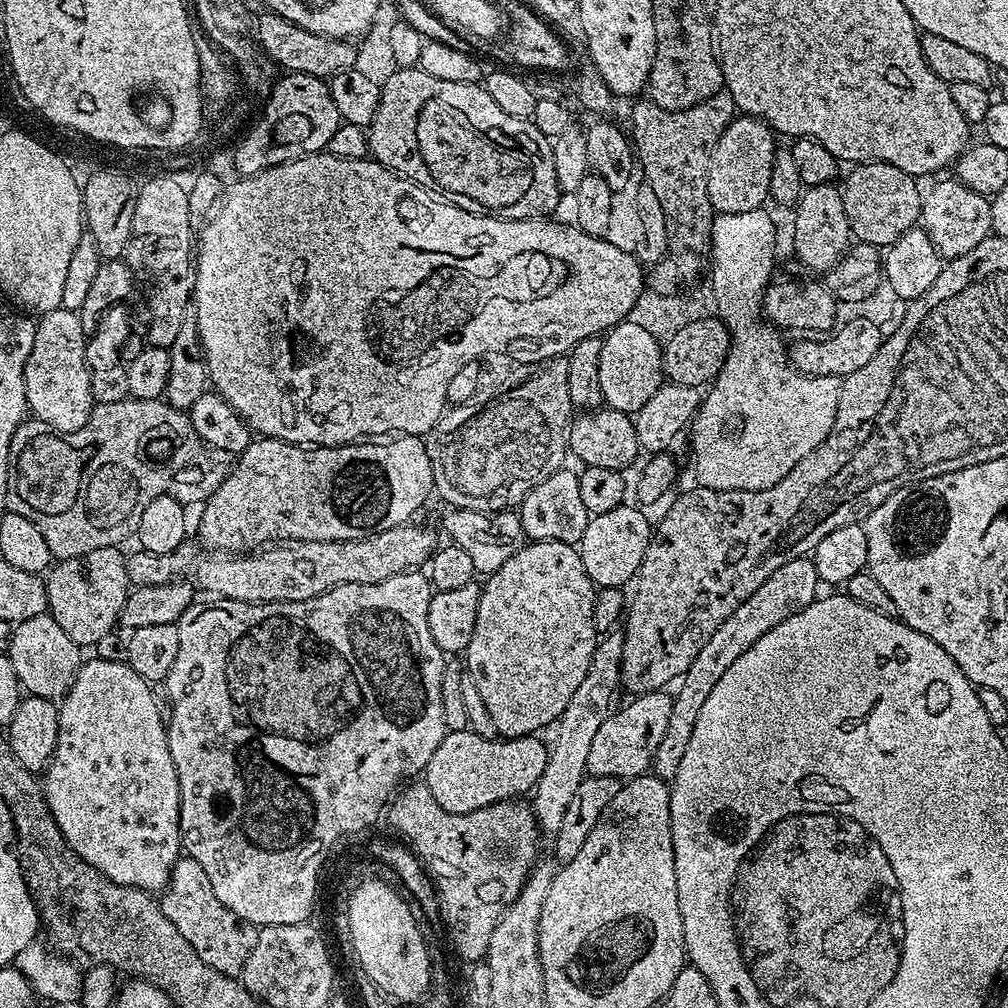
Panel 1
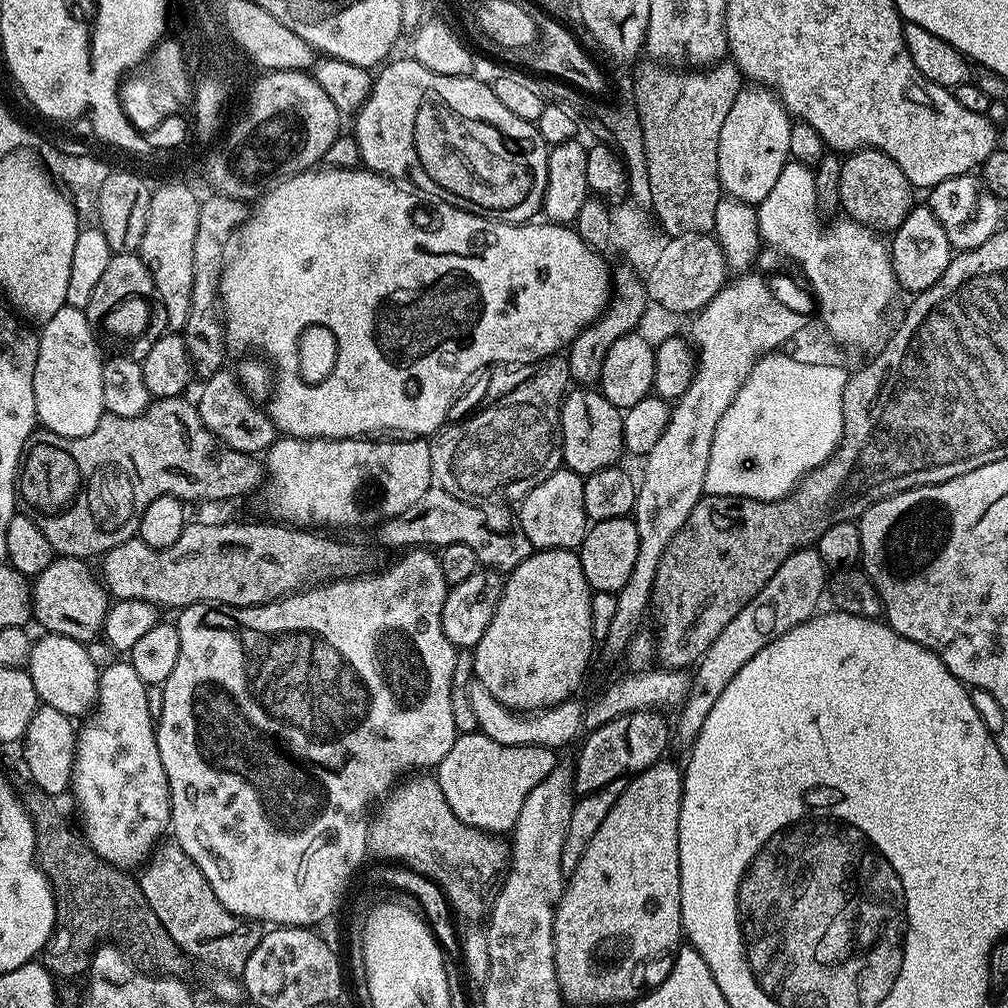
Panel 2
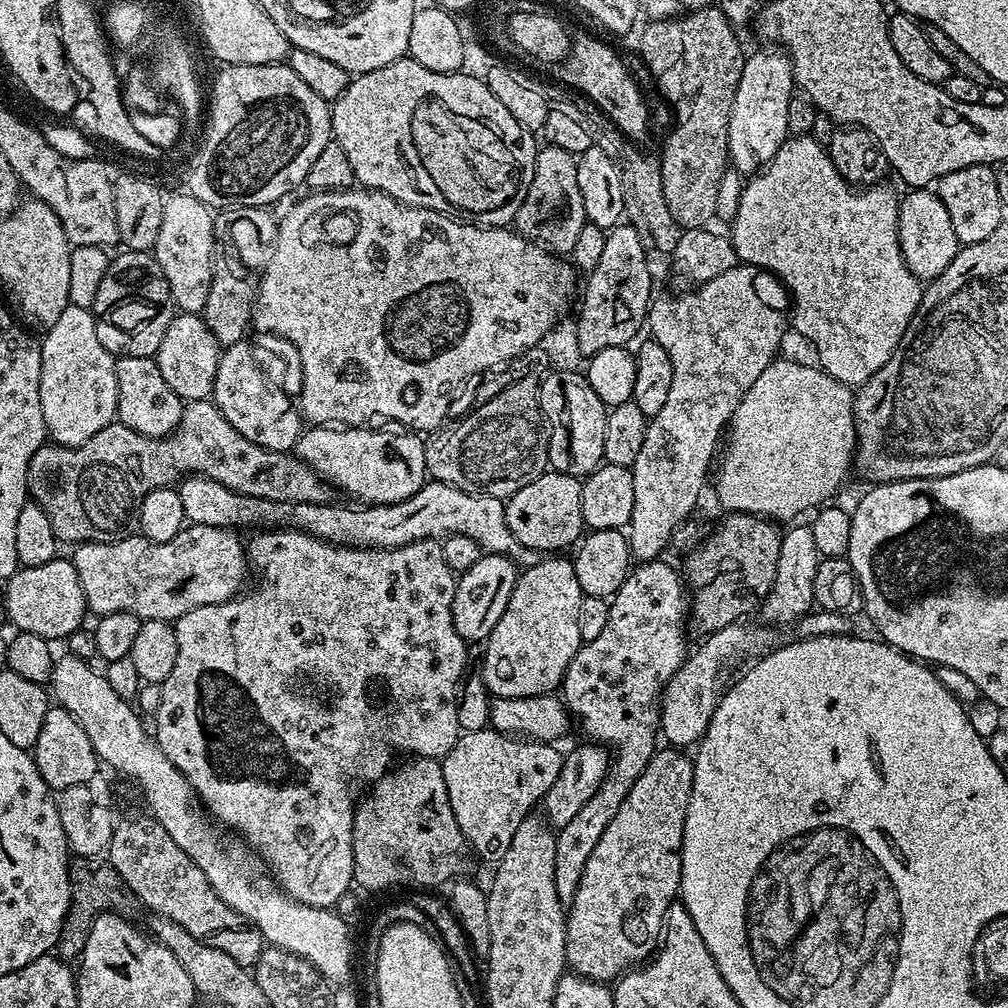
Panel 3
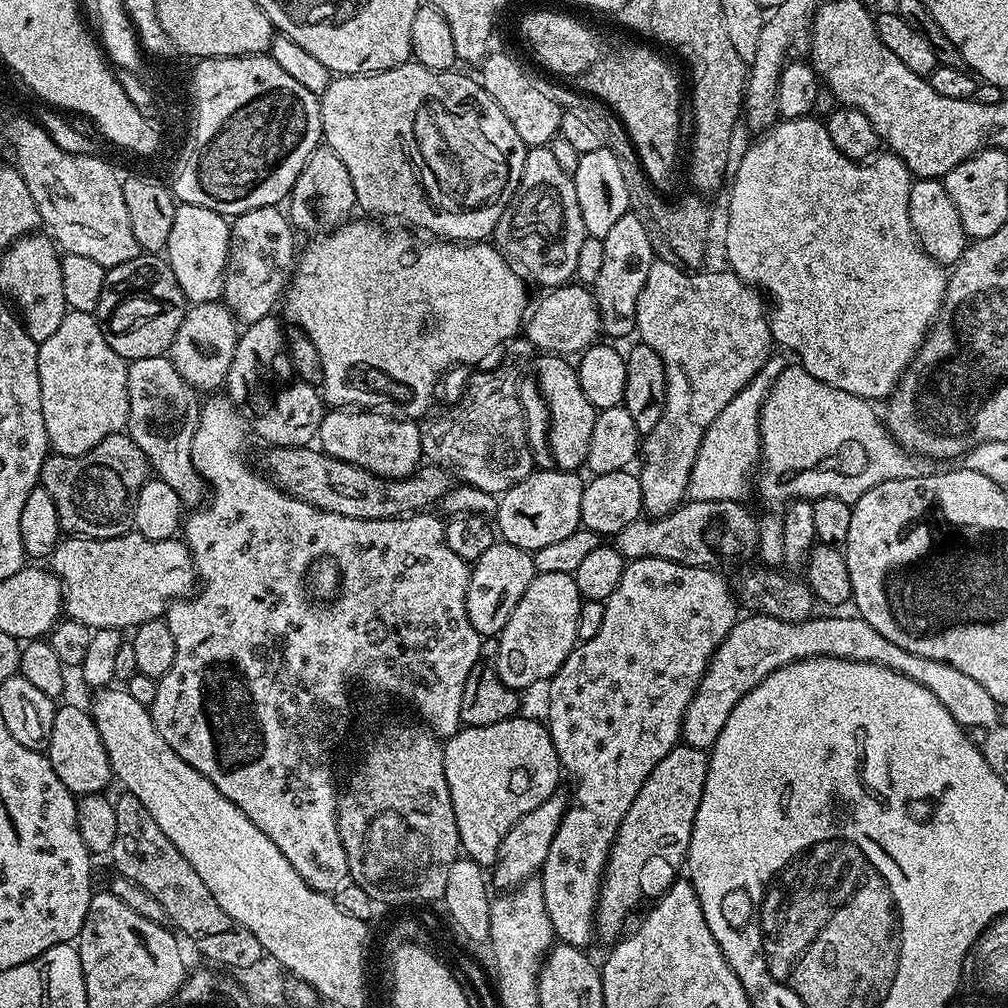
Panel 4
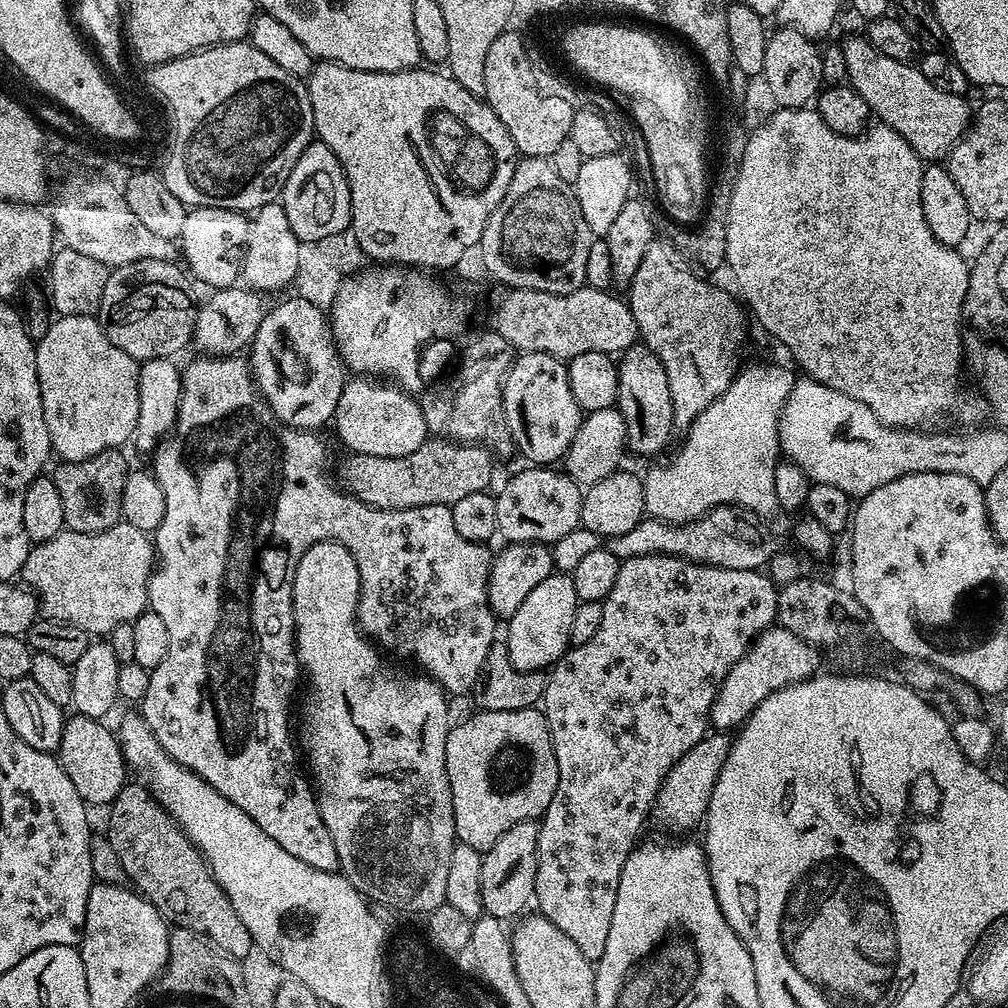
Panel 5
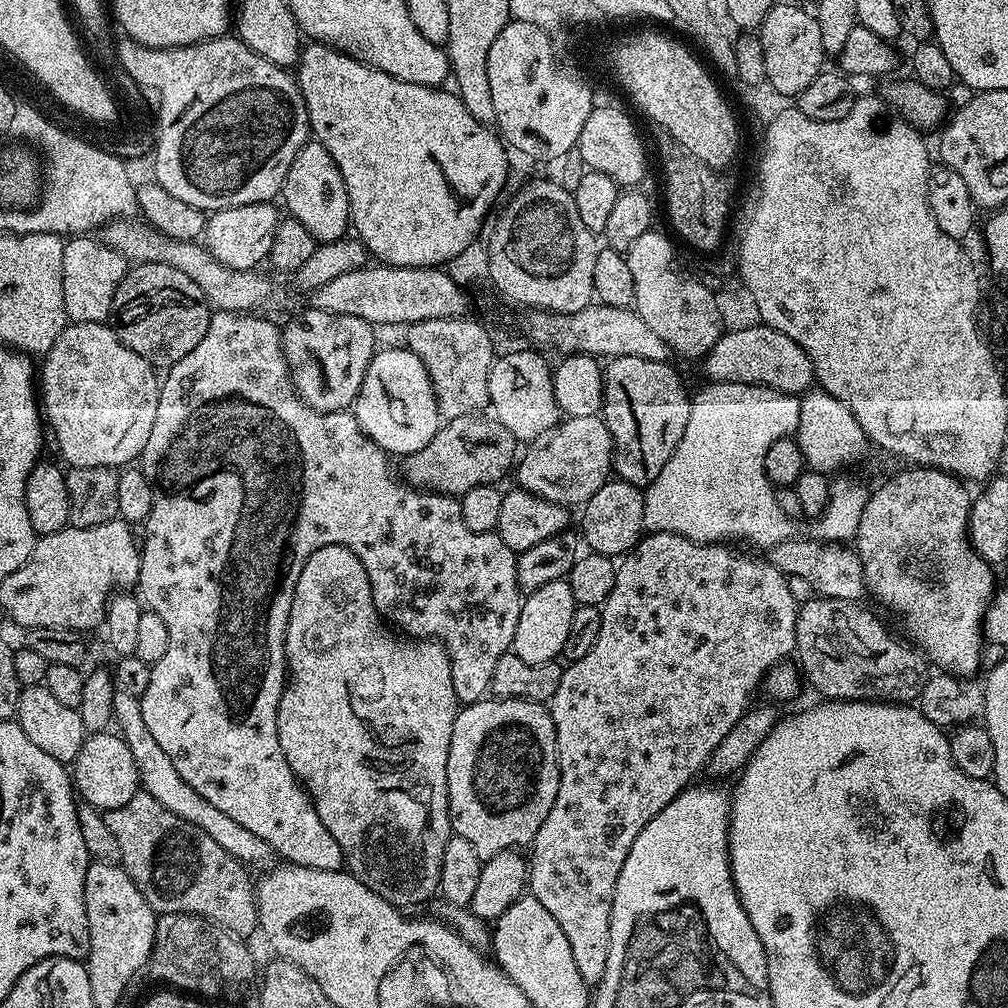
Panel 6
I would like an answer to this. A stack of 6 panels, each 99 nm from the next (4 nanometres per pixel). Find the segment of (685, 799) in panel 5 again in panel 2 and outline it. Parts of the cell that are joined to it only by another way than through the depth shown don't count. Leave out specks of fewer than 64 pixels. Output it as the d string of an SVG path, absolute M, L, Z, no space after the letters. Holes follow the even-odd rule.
M661 758L648 768L635 773L628 780L626 790L614 802L610 814L602 821L602 826L590 838L590 846L582 854L578 866L567 877L564 892L560 902L555 907L553 918L553 944L556 958L557 982L560 983L560 993L565 1001L573 1000L576 1004L608 1004L611 1000L635 1001L645 991L657 988L670 974L672 961L682 944L682 929L680 926L680 859L678 858L678 818L680 817L680 803L684 793L684 777L681 765L671 764L668 758Z

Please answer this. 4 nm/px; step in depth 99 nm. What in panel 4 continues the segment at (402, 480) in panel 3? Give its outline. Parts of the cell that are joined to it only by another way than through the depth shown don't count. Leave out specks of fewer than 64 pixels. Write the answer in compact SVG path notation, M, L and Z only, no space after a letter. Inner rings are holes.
M328 410L318 437L319 447L326 454L338 458L342 462L350 462L354 466L362 466L374 474L384 476L388 480L397 480L409 476L422 464L420 451L420 430L411 419L397 418L380 410Z

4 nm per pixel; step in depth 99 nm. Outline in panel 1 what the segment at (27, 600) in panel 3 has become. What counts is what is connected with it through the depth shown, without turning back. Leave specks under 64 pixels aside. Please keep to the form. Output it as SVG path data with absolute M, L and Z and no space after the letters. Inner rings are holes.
M119 547L94 550L81 560L61 560L47 573L48 612L77 646L96 644L99 640L106 639L111 634L112 627L115 629L120 623L122 606L130 591L126 556L120 551Z

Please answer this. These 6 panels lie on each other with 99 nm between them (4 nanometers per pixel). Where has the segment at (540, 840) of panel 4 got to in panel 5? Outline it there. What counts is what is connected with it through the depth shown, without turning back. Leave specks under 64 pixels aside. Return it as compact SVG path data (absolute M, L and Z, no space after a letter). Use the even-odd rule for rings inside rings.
M537 821L518 822L518 826L510 826L510 830L506 830L506 834L502 834L498 842L494 842L492 849L483 853L482 906L487 915L501 922L508 922L511 916L519 917L525 911L523 908L533 903L536 895L536 851L539 833Z

